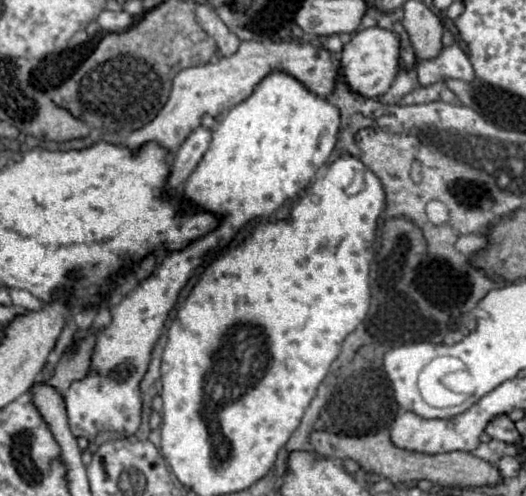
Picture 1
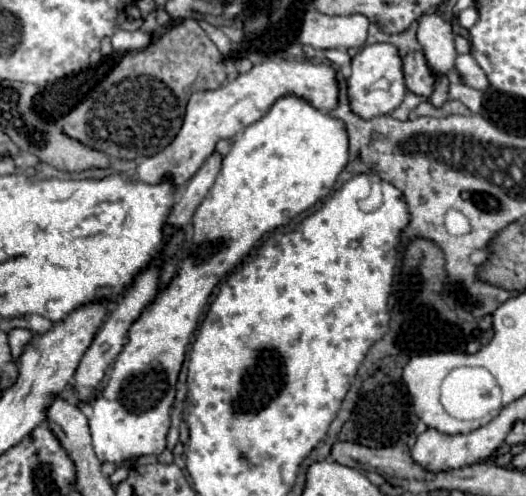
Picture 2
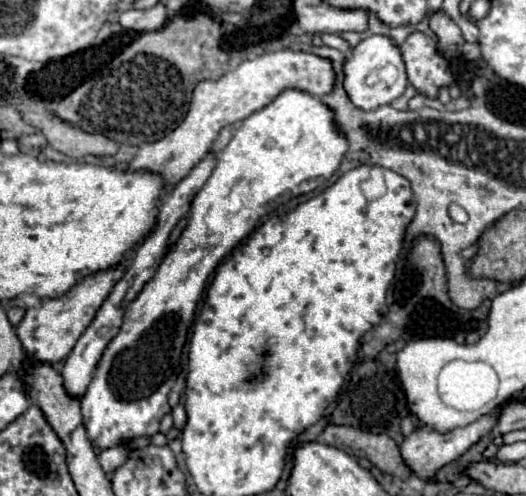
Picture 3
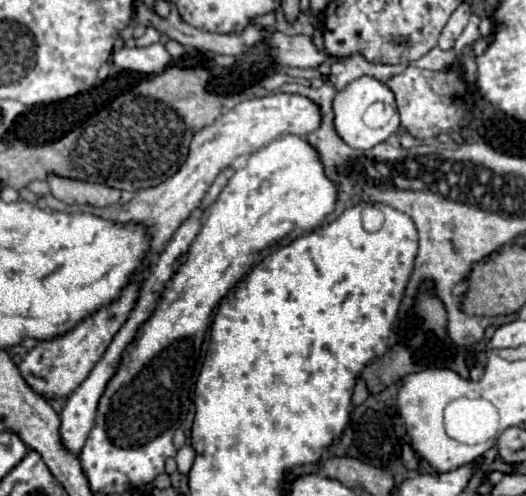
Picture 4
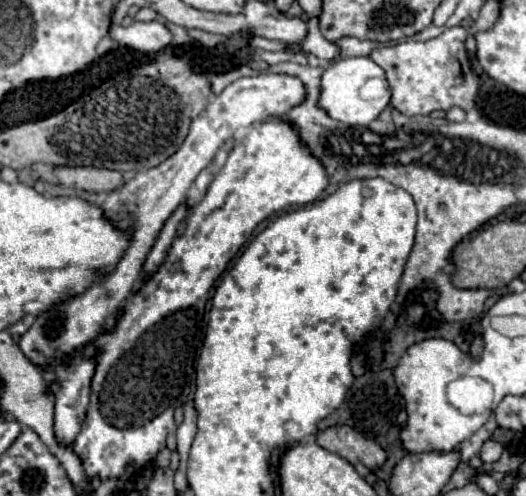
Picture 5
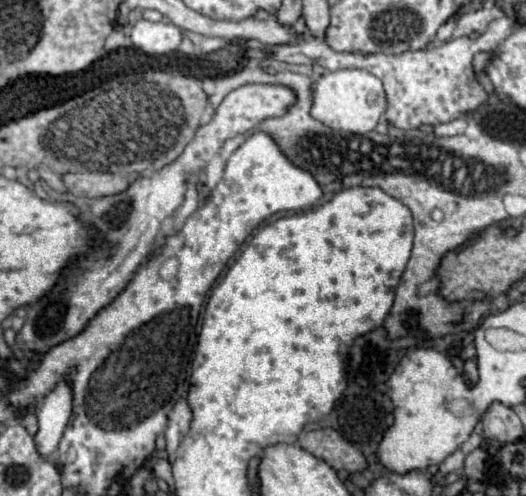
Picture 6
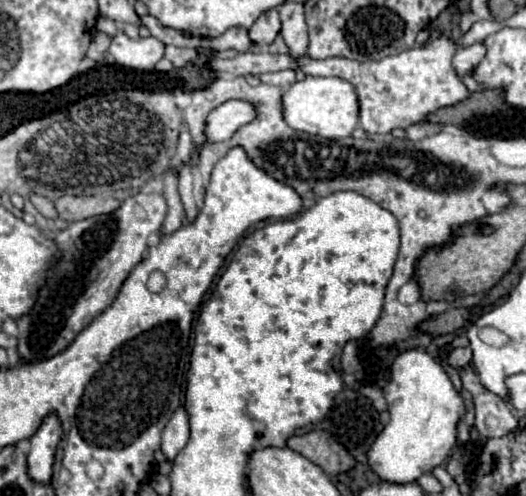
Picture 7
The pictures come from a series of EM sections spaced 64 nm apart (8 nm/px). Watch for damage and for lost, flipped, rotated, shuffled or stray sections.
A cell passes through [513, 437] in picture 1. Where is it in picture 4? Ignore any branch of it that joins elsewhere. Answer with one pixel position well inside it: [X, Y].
[516, 445]

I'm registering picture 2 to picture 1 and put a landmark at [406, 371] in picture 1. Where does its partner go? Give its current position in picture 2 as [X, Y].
[429, 383]

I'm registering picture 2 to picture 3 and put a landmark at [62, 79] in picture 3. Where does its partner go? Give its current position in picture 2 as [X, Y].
[56, 101]

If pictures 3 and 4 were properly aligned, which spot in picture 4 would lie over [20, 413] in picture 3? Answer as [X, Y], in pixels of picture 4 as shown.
[24, 457]

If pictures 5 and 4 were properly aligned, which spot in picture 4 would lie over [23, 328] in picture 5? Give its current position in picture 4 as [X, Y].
[24, 349]

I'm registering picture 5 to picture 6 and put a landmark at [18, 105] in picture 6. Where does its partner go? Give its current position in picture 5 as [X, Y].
[16, 109]

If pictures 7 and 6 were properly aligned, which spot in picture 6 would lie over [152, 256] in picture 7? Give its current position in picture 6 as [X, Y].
[165, 242]

